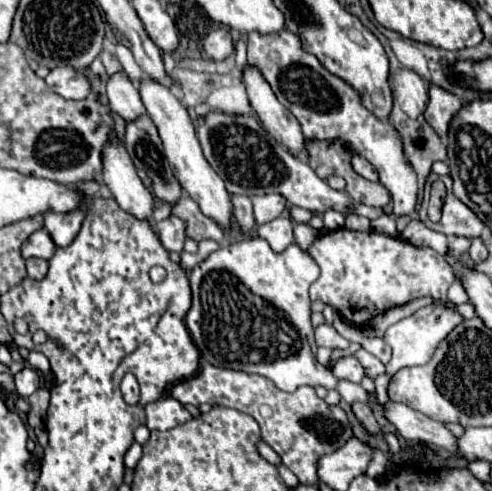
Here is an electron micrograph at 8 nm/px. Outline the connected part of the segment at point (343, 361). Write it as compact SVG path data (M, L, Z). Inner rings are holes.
M344 356L340 360L336 360L336 364L332 366L334 376L338 378L346 378L352 382L360 382L364 378L364 368L360 366L360 362L356 362L354 356Z

